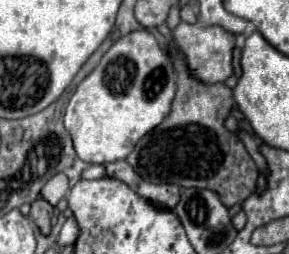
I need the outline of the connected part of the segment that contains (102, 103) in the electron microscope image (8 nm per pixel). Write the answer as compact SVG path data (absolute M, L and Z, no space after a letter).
M136 29L124 37L120 37L100 59L94 71L76 87L64 115L64 127L72 135L76 155L94 165L112 163L118 159L126 159L136 143L154 127L158 127L164 117L172 109L172 99L176 93L176 75L172 63L158 45L156 37L148 29Z

